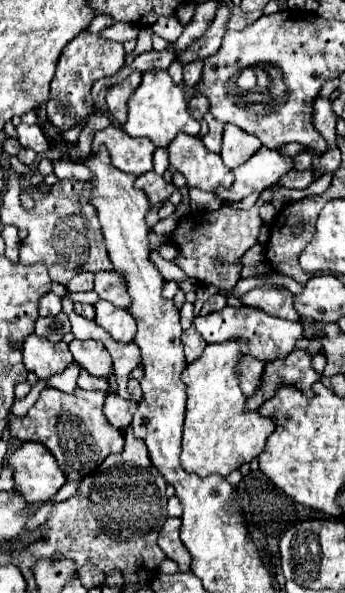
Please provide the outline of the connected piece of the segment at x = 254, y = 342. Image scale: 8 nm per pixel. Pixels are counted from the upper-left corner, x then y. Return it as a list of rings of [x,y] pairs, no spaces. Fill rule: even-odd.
[[[226,306],[220,312],[196,316],[194,326],[208,344],[220,344],[220,342],[230,340],[234,336],[240,338],[242,340],[242,352],[246,352],[246,354],[262,360],[262,362],[282,358],[286,352],[294,350],[294,346],[300,338],[304,338],[304,330],[302,330],[300,322],[288,322],[282,318],[272,318],[266,312],[256,310],[256,308],[248,308],[248,306],[240,306],[240,308]]]

